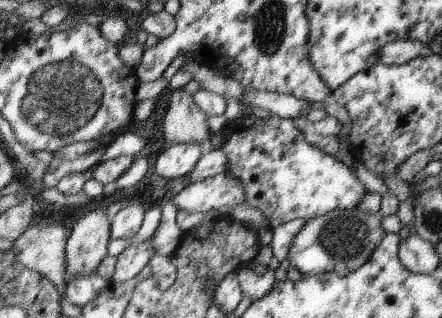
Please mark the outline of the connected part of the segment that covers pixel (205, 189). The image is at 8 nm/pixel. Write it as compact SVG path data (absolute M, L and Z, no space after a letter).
M228 171L200 182L192 182L172 199L177 211L186 211L190 214L223 211L247 205L240 181Z

